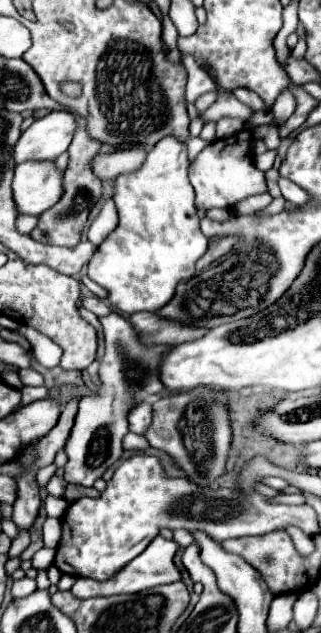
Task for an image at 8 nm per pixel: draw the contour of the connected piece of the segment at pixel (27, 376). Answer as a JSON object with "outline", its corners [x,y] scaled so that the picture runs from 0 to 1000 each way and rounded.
{"outline":[[[100,581],[59,585],[56,592],[75,610],[125,610],[137,605],[134,594]]]}

